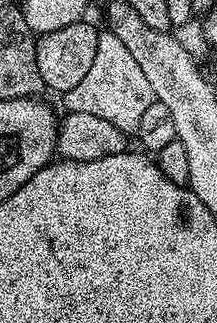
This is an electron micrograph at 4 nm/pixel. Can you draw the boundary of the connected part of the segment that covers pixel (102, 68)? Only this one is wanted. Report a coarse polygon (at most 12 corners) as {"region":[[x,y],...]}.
{"region":[[100,30],[89,73],[62,96],[134,132],[153,100],[133,53]]}

